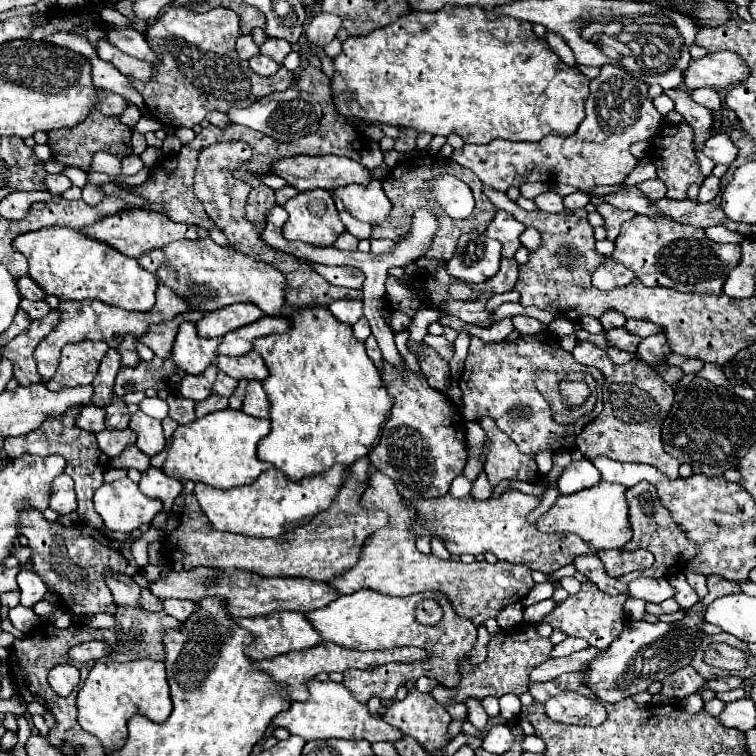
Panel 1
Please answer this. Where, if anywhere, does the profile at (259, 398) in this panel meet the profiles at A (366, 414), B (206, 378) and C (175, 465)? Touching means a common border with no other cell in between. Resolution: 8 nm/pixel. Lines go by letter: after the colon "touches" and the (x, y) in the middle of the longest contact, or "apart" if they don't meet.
A: touches (267, 399)
B: apart
C: touches (253, 416)

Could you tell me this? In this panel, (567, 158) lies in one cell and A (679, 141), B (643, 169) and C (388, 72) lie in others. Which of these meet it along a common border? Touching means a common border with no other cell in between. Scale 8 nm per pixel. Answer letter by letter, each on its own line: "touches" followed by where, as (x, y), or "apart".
A: touches (657, 129)
B: touches (630, 172)
C: touches (545, 135)

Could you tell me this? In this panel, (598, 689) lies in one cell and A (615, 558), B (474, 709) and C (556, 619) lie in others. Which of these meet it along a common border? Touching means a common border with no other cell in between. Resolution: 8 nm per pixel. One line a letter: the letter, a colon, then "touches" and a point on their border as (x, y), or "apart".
A: apart
B: apart
C: touches (615, 639)

